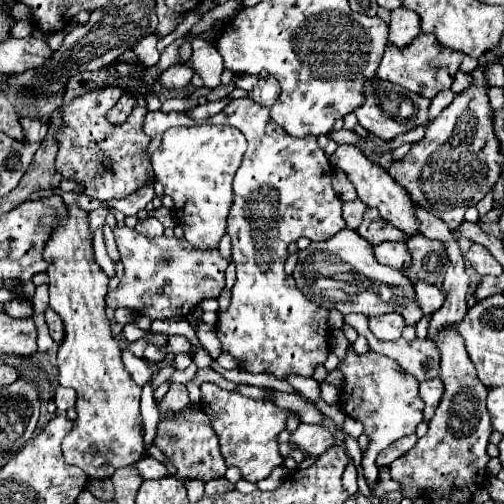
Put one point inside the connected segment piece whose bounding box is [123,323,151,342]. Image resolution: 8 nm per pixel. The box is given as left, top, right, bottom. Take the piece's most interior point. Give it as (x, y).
(131, 333)

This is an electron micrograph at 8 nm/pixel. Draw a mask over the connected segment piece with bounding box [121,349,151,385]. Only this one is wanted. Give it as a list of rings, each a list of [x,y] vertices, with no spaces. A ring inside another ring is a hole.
[[[123,349],[121,357],[123,357],[123,365],[125,365],[125,369],[129,371],[131,379],[133,379],[137,385],[143,385],[143,383],[147,383],[147,381],[151,379],[151,369],[149,369],[149,365],[147,365],[145,359],[135,357],[135,355],[129,353],[127,349]]]

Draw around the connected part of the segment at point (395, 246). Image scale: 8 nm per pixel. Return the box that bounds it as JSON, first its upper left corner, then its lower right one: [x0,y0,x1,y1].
[371,241,409,269]

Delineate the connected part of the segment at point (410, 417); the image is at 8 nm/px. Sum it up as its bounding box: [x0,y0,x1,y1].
[337,347,423,491]

